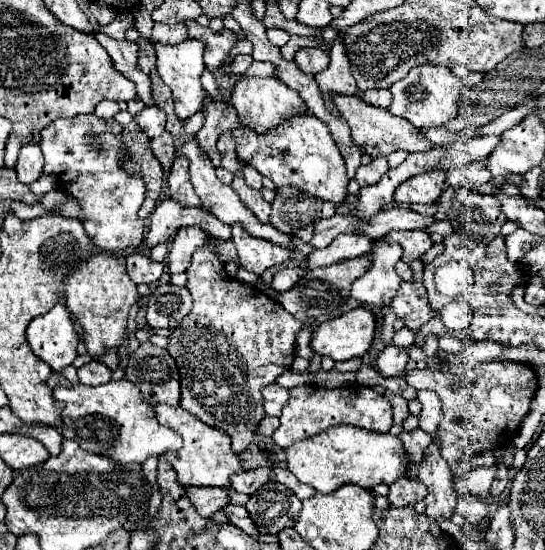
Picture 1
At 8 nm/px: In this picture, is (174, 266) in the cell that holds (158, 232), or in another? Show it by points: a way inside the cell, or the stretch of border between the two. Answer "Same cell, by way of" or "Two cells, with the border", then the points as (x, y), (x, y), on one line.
Two cells, with the border (170, 242), (172, 240), (172, 237), (175, 236), (175, 234), (182, 227), (189, 226), (196, 226), (202, 228), (207, 234), (211, 235), (212, 239)

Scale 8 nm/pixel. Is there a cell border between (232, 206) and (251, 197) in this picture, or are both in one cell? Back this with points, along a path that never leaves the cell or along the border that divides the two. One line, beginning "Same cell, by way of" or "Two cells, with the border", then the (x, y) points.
Two cells, with the border (231, 185), (232, 189), (238, 194), (238, 197), (246, 204), (246, 207), (262, 223), (269, 222)

